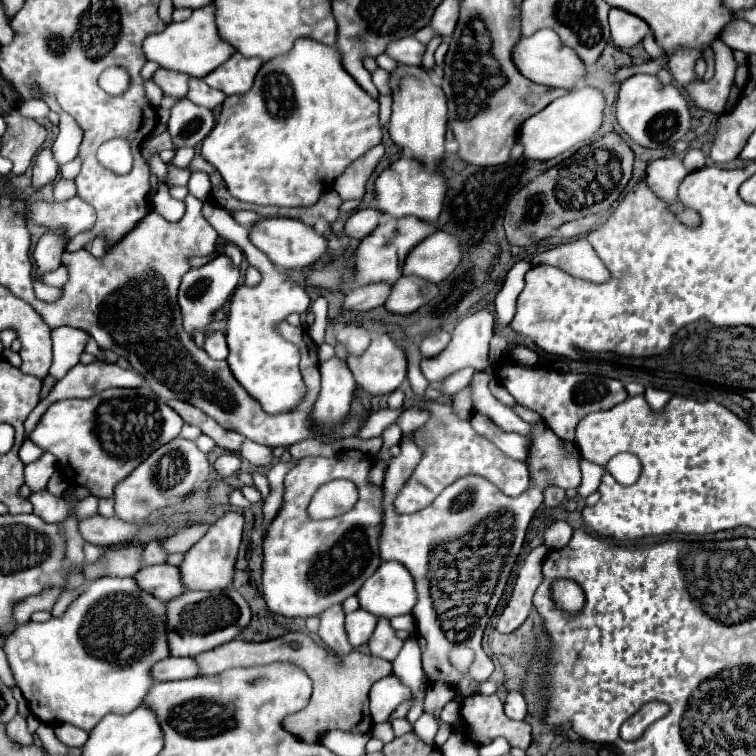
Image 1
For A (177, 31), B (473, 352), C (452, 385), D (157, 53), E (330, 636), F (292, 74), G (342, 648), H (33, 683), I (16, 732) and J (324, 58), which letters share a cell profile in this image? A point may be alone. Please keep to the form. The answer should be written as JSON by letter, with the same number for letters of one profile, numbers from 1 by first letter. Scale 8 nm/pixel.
{"A":1,"B":2,"C":3,"D":1,"E":4,"F":5,"G":4,"H":6,"I":7,"J":5}

